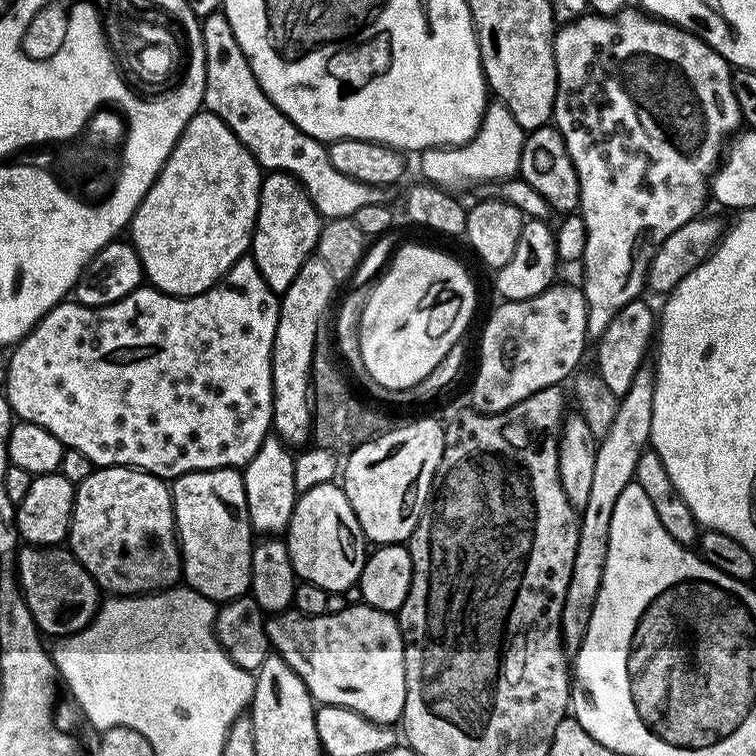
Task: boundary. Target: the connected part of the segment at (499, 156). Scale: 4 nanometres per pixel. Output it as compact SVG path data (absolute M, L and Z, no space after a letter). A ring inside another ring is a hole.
M499 102L489 103L480 129L470 142L458 144L455 148L427 148L419 153L420 172L425 181L445 190L457 190L463 184L487 186L493 182L513 179L520 171L522 146L526 129L514 122L514 114Z

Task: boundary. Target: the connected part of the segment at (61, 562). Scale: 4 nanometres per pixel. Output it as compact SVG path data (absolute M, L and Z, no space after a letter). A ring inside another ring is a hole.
M60 546L21 547L17 552L17 576L35 624L47 637L63 638L80 632L96 617L102 603L96 580L69 549Z

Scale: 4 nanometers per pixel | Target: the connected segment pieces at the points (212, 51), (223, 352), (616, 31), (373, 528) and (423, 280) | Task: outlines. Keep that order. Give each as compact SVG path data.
M217 10L203 17L200 33L206 62L203 107L226 122L228 129L248 147L261 169L293 176L306 189L312 205L325 221L346 220L362 206L385 203L383 187L363 184L334 170L327 147L294 126L294 122L274 106L254 78L254 70L246 54L242 54L242 46L238 46L238 38L234 38L234 30L230 30L230 22L223 11Z
M248 254L236 260L234 266L230 266L230 270L221 280L216 281L212 287L208 288L205 292L200 292L196 296L172 296L168 292L161 292L159 288L141 286L135 288L126 298L122 298L110 306L102 306L101 308L87 308L75 302L61 302L55 304L52 309L28 331L27 336L11 349L10 355L8 356L8 379L3 381L2 392L3 395L7 396L10 406L12 407L13 417L15 417L17 421L25 424L37 424L38 426L42 426L42 430L50 430L50 434L54 434L54 438L61 440L65 448L82 450L82 454L86 454L86 458L90 458L90 462L93 466L139 468L142 472L149 472L151 476L159 476L168 482L175 480L178 476L185 476L188 472L205 472L211 468L234 468L240 470L243 469L244 465L250 462L250 458L254 458L254 454L258 454L258 446L262 446L262 442L269 439L270 436L270 429L272 428L272 351L274 350L274 334L278 330L279 317L280 301L277 293L272 292L270 286L266 286L266 278L262 278L258 266L252 261L251 255Z
M629 6L613 16L597 16L586 14L574 22L557 27L552 42L554 58L556 59L556 97L552 107L552 120L558 131L564 135L566 150L576 167L580 183L580 207L578 215L586 222L586 250L582 267L584 267L584 284L582 291L588 309L586 310L586 326L589 337L599 338L614 322L614 314L622 310L630 302L641 299L648 282L648 267L662 242L678 230L678 226L686 226L695 216L705 211L704 203L710 200L710 177L716 171L726 141L741 127L738 98L734 98L732 85L733 69L706 42L702 42L694 34L682 30L665 20L658 20L643 10Z
M416 420L401 428L400 425L394 426L389 432L375 436L347 453L345 460L348 461L342 464L342 487L358 518L360 529L371 543L373 540L373 545L404 544L418 526L420 516L428 504L428 497L432 495L432 479L436 467L444 453L444 429L445 425L436 420Z
M408 244L398 249L384 277L376 285L371 285L368 301L362 310L358 355L363 371L383 388L409 388L422 382L422 378L446 358L452 347L461 343L460 335L467 330L475 308L476 288L467 270L454 257L424 244Z

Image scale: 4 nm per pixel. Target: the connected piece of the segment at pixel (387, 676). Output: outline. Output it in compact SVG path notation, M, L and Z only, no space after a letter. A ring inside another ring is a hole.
M363 602L353 603L341 613L304 616L289 610L269 615L266 634L275 655L280 656L302 678L313 701L348 707L378 725L395 725L404 715L406 706L406 670L404 669L404 640L400 636L397 617Z

